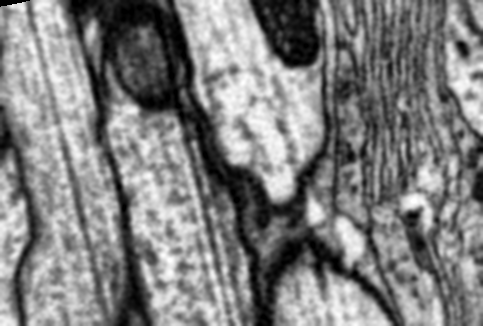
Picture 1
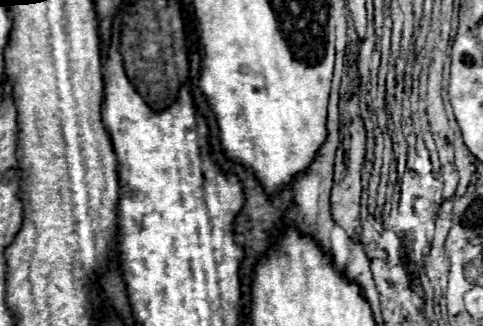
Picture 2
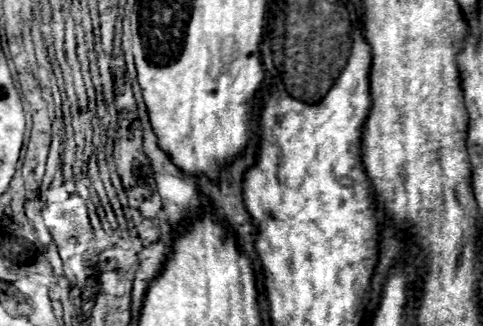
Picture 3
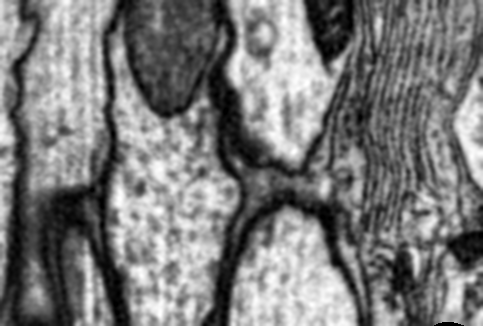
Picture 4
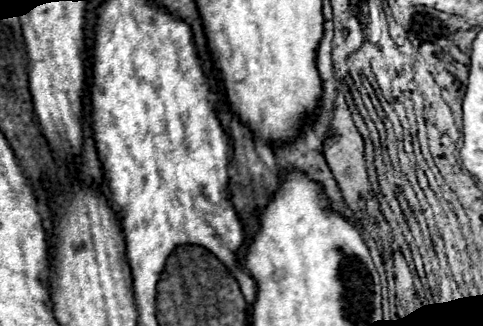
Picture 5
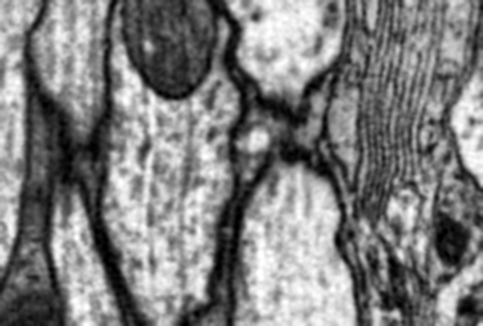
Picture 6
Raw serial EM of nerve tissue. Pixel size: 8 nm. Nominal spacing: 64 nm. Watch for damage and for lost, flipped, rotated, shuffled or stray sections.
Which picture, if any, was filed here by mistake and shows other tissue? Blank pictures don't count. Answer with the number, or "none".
none

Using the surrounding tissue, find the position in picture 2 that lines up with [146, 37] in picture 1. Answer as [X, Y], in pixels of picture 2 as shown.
[159, 27]

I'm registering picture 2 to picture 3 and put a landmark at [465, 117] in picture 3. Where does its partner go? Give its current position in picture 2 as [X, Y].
[14, 139]

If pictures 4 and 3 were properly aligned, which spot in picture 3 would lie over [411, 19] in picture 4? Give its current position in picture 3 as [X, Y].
[71, 7]

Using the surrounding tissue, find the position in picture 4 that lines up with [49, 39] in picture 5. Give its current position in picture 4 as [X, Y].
[90, 325]

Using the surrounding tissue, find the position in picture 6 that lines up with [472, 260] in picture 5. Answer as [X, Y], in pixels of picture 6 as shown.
[441, 17]

